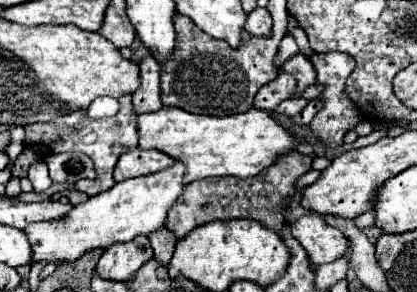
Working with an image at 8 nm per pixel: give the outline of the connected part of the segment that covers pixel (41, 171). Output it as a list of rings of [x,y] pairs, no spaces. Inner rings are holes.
[[[43,160],[33,162],[33,164],[29,166],[29,176],[27,176],[27,178],[33,182],[35,192],[43,192],[43,190],[47,190],[47,188],[51,186],[51,178],[49,178],[49,174],[47,174],[47,164],[45,164]]]

